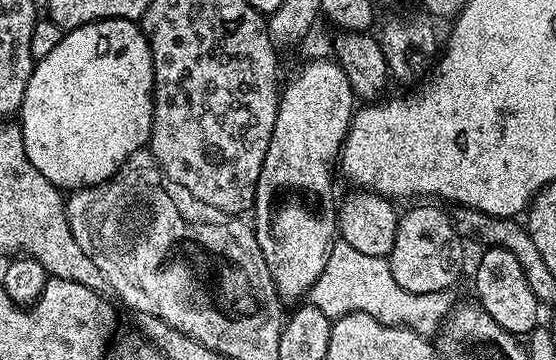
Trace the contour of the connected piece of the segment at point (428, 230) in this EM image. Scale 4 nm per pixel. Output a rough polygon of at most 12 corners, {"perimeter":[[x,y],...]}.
{"perimeter":[[451,214],[400,215],[394,281],[410,293],[451,292],[464,243]]}

